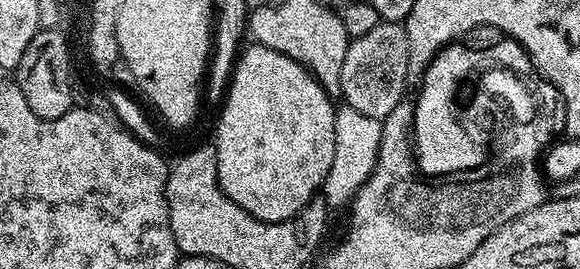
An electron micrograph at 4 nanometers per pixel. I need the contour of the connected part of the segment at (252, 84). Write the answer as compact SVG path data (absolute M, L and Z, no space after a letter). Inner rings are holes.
M255 44L249 47L239 55L231 72L222 102L224 111L216 122L216 180L225 196L259 222L288 222L304 211L311 198L317 197L334 164L337 107L332 106L333 99L305 66L282 52L274 52L274 48Z

